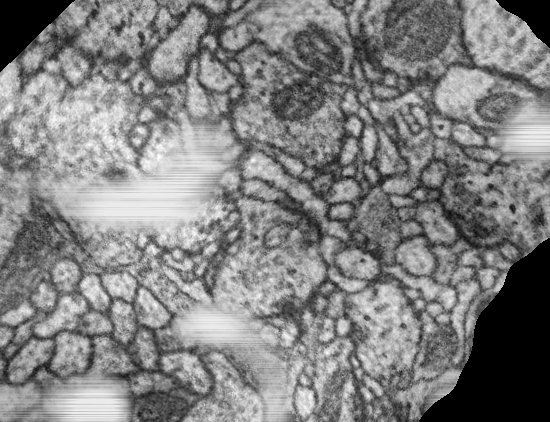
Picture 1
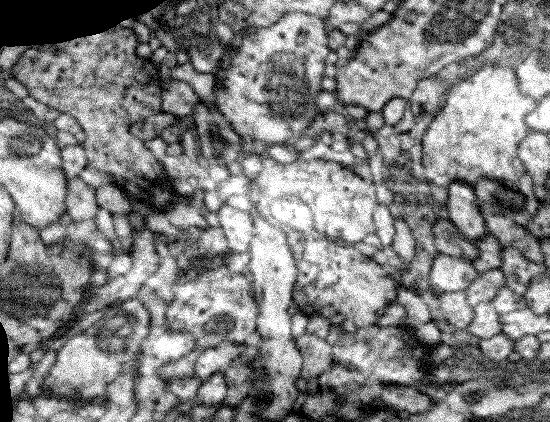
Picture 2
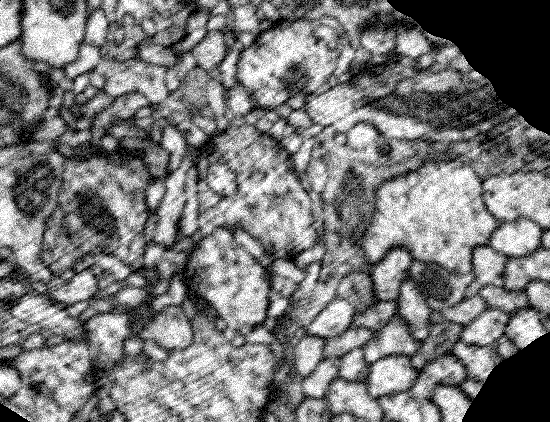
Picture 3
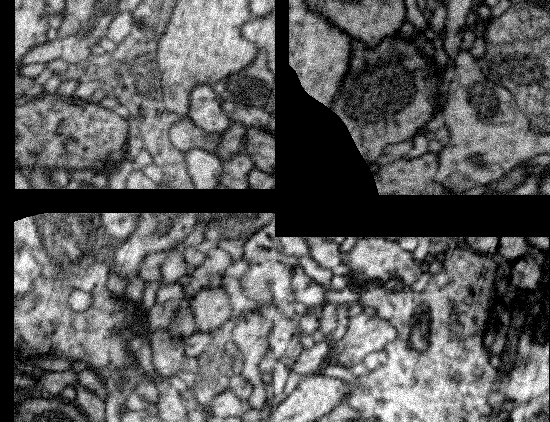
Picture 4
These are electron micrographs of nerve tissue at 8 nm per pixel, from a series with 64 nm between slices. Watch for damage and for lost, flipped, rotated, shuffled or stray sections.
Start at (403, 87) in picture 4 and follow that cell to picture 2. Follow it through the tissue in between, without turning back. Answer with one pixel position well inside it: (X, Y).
(35, 295)

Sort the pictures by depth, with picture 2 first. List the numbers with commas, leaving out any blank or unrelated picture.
2, 3, 1, 4

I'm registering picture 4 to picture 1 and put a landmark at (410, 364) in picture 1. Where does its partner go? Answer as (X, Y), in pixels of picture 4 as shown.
(269, 221)

